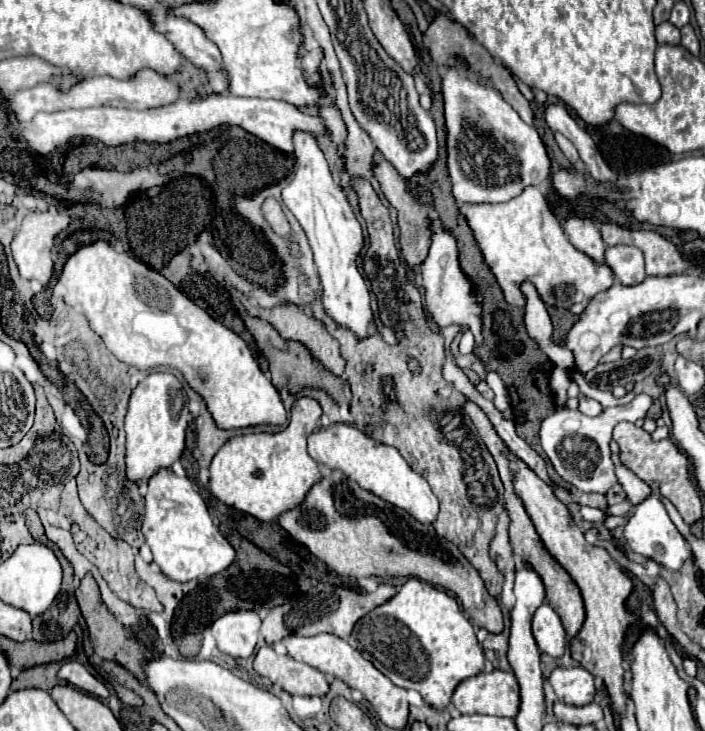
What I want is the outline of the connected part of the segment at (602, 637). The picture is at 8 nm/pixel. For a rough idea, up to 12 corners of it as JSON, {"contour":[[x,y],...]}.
{"contour":[[532,470],[514,488],[544,546],[582,592],[572,658],[626,710],[622,644],[634,590]]}

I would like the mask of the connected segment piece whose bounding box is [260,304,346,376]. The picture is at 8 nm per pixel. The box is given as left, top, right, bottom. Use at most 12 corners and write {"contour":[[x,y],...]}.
{"contour":[[298,306],[260,310],[284,340],[304,344],[328,372],[344,358],[322,322]]}

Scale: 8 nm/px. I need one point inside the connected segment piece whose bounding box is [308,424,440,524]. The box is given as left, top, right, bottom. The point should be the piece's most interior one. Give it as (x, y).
(380, 469)

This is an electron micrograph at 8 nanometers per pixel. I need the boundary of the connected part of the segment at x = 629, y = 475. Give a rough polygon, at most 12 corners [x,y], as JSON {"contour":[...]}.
{"contour":[[614,454],[618,482],[630,502],[642,502],[650,488]]}

